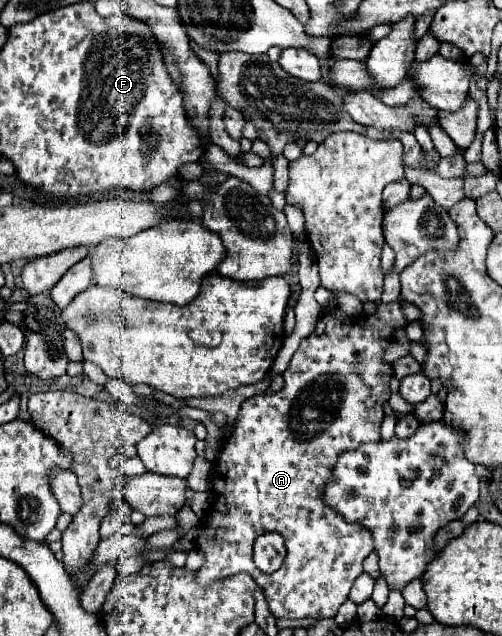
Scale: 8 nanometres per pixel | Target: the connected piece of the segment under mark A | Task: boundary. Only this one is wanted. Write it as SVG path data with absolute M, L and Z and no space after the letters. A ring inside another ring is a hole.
M393 301L393 303L381 303L377 315L373 317L365 317L365 315L347 315L343 311L335 311L335 313L323 313L317 321L317 327L313 329L313 333L303 339L299 343L299 349L295 351L293 359L291 359L291 367L283 373L285 377L285 387L279 393L273 395L255 395L251 399L247 399L241 405L241 411L237 415L237 427L235 431L223 441L223 449L221 449L221 461L213 467L215 475L213 475L213 493L215 493L215 501L219 501L219 505L213 507L213 511L207 515L207 519L203 521L203 535L197 543L197 547L205 553L205 565L199 569L197 575L197 583L199 585L209 585L221 577L229 577L233 573L241 573L247 571L257 585L263 587L269 609L275 617L285 617L285 619L325 619L325 617L335 617L339 605L347 599L349 589L353 585L353 581L363 573L363 561L365 557L373 551L373 539L369 537L369 533L365 533L365 529L361 529L361 525L349 525L345 521L341 521L341 517L337 517L337 513L333 513L331 509L325 509L325 503L321 501L321 497L317 497L317 493L321 493L321 481L325 481L325 477L329 477L329 465L333 465L333 461L337 461L337 453L341 453L341 449L349 449L349 445L361 445L363 441L377 441L377 437L381 437L381 419L383 419L383 403L389 399L391 389L389 389L389 381L393 377L393 367L391 363L385 361L383 353L389 347L389 343L393 341L393 333L397 329L403 329L409 321L403 315L401 303ZM263 533L279 533L285 539L285 561L281 565L281 569L277 569L275 573L267 575L261 573L251 557L253 551L253 541L263 535Z

